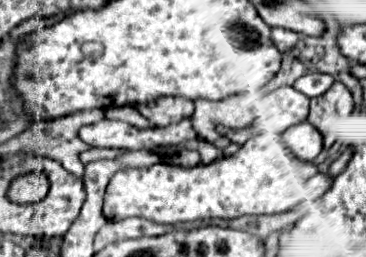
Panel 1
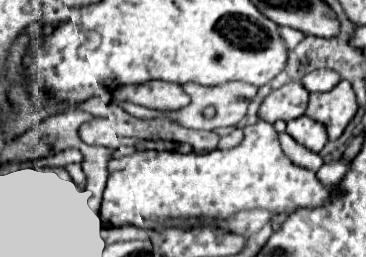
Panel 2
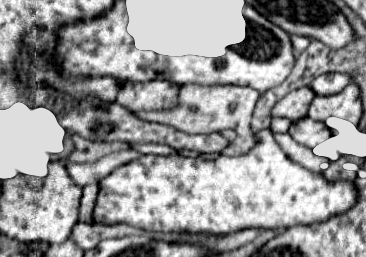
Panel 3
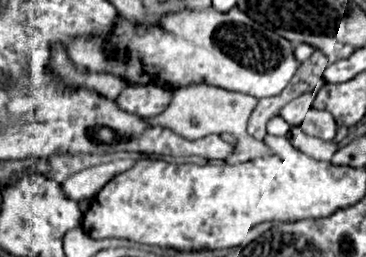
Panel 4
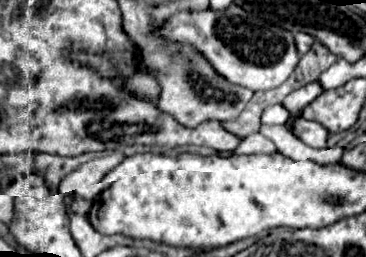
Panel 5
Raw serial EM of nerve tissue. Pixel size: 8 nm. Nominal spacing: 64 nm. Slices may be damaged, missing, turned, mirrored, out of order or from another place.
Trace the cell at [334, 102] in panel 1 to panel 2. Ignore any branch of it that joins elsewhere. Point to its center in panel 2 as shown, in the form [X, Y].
[334, 109]

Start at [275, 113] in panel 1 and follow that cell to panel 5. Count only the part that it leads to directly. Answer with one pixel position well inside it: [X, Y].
[299, 100]

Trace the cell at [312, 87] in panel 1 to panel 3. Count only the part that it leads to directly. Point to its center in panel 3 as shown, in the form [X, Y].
[332, 83]

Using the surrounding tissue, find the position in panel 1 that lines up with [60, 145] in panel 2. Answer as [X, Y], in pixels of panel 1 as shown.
[61, 143]

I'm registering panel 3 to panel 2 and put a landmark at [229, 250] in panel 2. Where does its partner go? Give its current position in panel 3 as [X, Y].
[231, 256]

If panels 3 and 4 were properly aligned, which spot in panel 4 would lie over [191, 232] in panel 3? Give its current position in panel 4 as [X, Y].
[187, 240]

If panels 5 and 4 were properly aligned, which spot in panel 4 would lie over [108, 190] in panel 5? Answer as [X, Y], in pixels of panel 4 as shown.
[97, 199]

